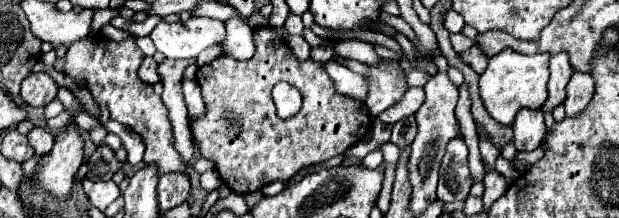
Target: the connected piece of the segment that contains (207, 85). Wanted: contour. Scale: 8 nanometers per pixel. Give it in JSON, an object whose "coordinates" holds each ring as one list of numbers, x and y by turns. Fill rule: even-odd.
{"coordinates":[[267,26,255,28,253,40,255,40,255,56,251,60,243,62,243,60,235,60,231,54,221,54,213,62,197,70,197,82,201,86,205,112,199,118,191,118,189,122,193,132,193,142,199,148,201,156,211,160,215,164,217,174,223,178,223,182,233,192,239,194,261,190,265,184,273,180,289,180,303,168,321,164,337,154,345,154,347,148,363,140,363,136,371,126,371,116,369,110,365,108,365,102,339,94,333,86,333,80,323,70,323,64,315,60,303,60,303,62,297,60,289,44,285,42,285,38],[281,80,295,86,303,96,301,112,285,120,275,114,275,106,271,98,273,86]]}

